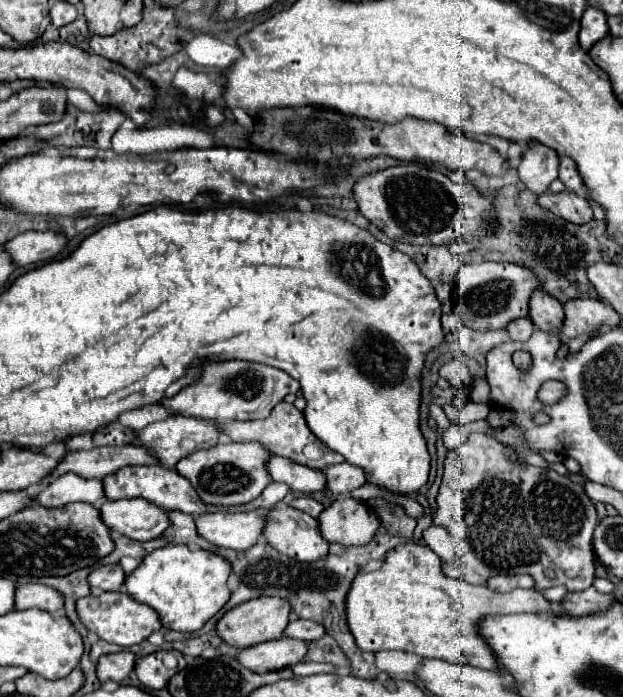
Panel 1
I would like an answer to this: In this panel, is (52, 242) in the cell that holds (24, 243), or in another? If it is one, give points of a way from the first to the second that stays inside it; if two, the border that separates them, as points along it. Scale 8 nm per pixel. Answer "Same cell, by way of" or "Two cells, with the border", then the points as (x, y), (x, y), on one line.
Same cell, by way of (35, 236)

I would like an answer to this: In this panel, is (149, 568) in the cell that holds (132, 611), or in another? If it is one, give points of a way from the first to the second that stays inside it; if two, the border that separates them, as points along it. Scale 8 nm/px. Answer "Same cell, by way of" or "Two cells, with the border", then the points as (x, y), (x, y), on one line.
Two cells, with the border (123, 588), (133, 600), (155, 610), (159, 615), (162, 627)

